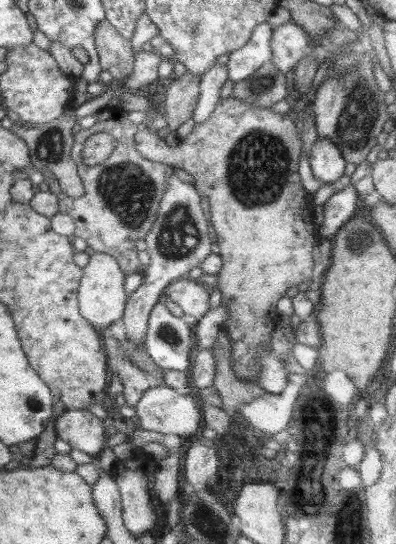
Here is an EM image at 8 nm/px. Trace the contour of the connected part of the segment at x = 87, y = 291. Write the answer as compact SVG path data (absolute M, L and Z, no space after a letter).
M101 252L92 254L89 263L82 269L84 273L78 290L79 311L83 319L101 331L123 317L128 300L124 286L126 274L121 270L115 258Z

